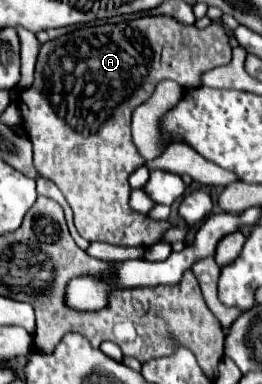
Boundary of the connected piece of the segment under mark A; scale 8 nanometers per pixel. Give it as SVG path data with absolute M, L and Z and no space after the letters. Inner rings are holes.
M139 17L117 25L81 27L41 45L35 69L35 83L19 93L23 129L33 143L35 169L43 177L51 179L57 187L61 187L61 193L75 213L77 231L84 239L89 242L105 241L113 245L149 245L157 243L163 233L173 227L171 221L155 221L149 215L137 213L129 207L129 175L145 163L131 139L131 113L153 95L159 81L171 79L177 81L181 87L197 89L201 87L203 73L211 71L213 67L227 65L229 61L229 35L221 23L211 23L207 29L197 29L183 27L171 17ZM83 37L87 37L87 47L83 43ZM83 57L87 59L87 71L85 75L77 75L75 67L77 61L81 61ZM79 77L85 77L83 85L77 85Z

